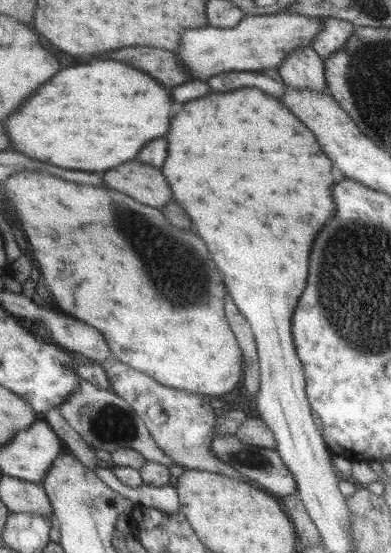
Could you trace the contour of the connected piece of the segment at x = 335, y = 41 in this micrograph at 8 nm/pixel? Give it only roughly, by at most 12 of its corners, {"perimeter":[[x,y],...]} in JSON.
{"perimeter":[[320,18],[311,48],[322,58],[344,47],[356,28],[349,21]]}

